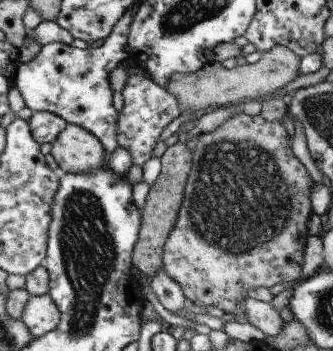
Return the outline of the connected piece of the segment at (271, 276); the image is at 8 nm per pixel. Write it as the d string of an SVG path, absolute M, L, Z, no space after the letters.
M239 112L232 115L224 123L207 133L200 133L194 141L192 148L192 163L190 163L190 173L187 175L186 187L184 187L184 201L179 213L175 229L172 230L167 239L164 255L164 269L174 281L180 284L184 290L185 299L189 299L198 307L214 306L222 309L225 313L234 313L243 319L242 305L246 302L244 295L246 291L254 287L270 288L278 283L294 284L300 277L300 267L302 265L302 255L307 238L307 223L312 213L310 207L310 191L312 191L312 180L308 176L302 163L294 156L290 148L290 139L286 135L286 129L279 121L269 122L261 119L259 115L246 116Z

